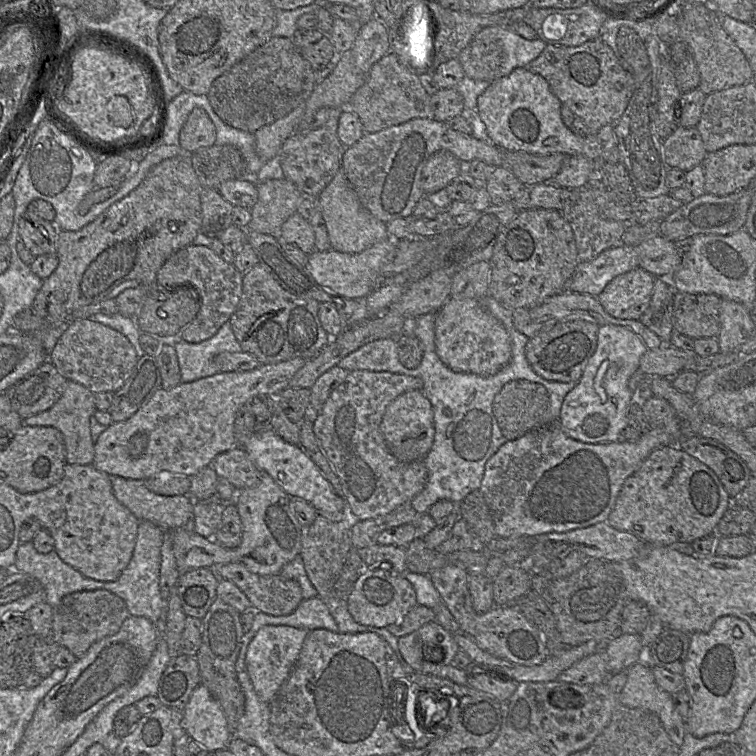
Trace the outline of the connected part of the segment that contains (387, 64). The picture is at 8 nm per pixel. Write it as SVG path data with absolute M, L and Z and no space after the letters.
M391 51L372 66L365 83L352 96L348 108L357 114L365 133L379 132L412 119L432 118L431 97L419 76L409 71Z

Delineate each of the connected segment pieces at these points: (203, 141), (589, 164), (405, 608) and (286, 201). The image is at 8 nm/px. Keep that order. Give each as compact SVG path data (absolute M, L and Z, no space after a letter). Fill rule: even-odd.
M194 108L184 122L179 135L179 145L190 156L200 148L215 144L216 129L202 108Z
M569 155L564 160L552 182L567 189L579 189L587 185L590 172L597 166L596 161L580 155Z
M363 568L347 594L346 601L347 609L357 623L373 627L387 627L401 622L418 605L415 589L403 575L390 574L377 568Z
M285 178L259 182L256 188L258 192L257 202L250 209L251 221L245 229L247 232L278 234L282 224L296 212L302 193L294 183Z

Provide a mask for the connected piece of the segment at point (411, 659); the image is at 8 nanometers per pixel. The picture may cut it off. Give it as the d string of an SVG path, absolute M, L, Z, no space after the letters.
M436 620L398 638L398 648L408 665L423 674L436 674L460 649L453 635Z

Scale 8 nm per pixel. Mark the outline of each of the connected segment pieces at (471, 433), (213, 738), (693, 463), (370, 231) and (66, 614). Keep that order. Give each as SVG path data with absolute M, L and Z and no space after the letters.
M490 295L481 297L479 301L486 311L502 323L508 332L512 349L510 362L492 376L455 372L440 360L435 349L436 313L415 318L412 334L423 347L423 358L417 368L408 369L399 361L398 338L369 342L338 363L340 368L348 371L390 372L422 379L424 386L421 392L431 403L435 435L433 445L424 458L428 481L411 501L412 507L420 514L426 514L439 500L459 504L470 492L478 490L488 459L505 442L558 420L565 396L578 383L549 381L536 374L525 356L529 338L514 327L512 310Z
M202 683L193 690L183 710L181 728L208 752L228 749L232 739L219 703Z
M677 445L653 450L637 470L623 483L614 507L606 522L616 530L628 532L646 545L669 546L673 543L692 543L716 535L716 527L732 500L717 475L706 465L687 454Z
M342 166L331 182L317 196L317 202L321 206L331 249L342 253L357 254L389 238L386 224L373 216L361 204Z
M107 590L80 591L66 595L53 607L50 642L68 649L77 659L95 643L116 634L130 617L125 602Z

